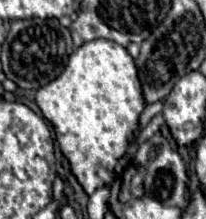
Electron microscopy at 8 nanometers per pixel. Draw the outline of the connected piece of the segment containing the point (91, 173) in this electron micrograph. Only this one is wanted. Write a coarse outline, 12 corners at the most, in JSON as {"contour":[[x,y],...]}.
{"contour":[[88,41],[36,91],[90,195],[144,111],[134,59]]}

